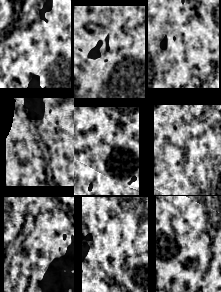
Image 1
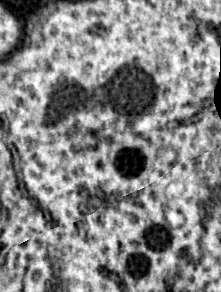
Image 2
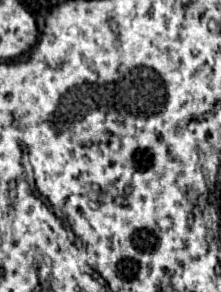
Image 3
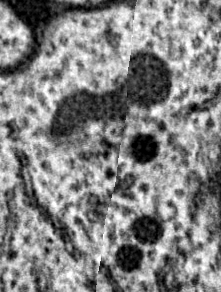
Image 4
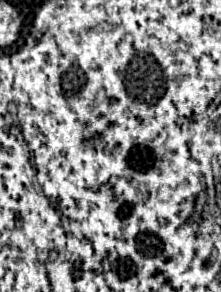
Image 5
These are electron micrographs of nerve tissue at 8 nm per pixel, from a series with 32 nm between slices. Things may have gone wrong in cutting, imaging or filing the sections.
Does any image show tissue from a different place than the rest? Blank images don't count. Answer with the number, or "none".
none

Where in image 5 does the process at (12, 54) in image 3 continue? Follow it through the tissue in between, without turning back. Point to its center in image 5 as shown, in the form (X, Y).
(2, 25)

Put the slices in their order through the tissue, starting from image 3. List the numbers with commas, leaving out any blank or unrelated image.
3, 4, 2, 1, 5

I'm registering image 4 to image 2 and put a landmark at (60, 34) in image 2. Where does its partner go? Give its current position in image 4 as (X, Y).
(69, 42)

